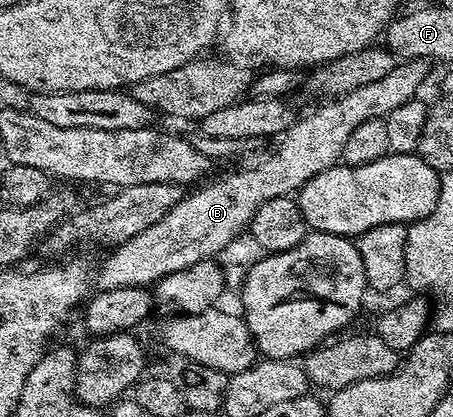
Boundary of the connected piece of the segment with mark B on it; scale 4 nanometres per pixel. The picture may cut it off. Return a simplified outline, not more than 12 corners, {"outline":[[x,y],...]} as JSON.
{"outline":[[430,64],[301,115],[253,168],[189,191],[111,249],[105,292],[213,259],[262,205],[341,159],[362,122],[417,99]]}

